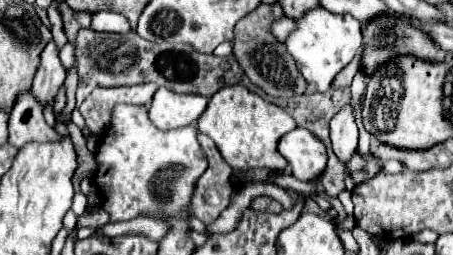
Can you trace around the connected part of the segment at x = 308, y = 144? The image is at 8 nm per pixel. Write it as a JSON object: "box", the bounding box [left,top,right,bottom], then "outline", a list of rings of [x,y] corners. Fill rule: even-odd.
{"box":[278,127,326,181],"outline":[[[296,127],[286,133],[278,143],[278,151],[288,161],[292,175],[300,181],[318,179],[326,167],[326,147],[308,129]]]}

